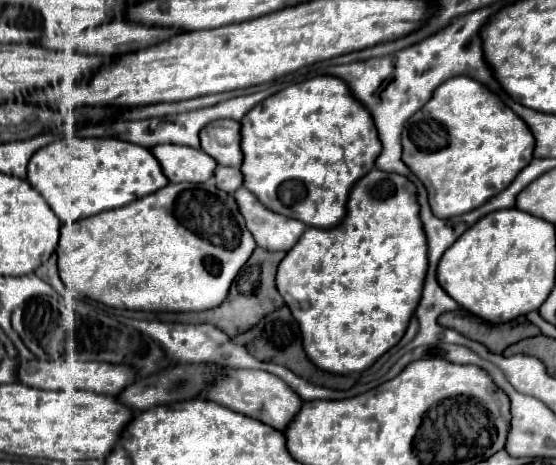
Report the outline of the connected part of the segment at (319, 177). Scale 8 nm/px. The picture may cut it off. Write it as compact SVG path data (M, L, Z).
M313 77L291 85L281 93L255 105L241 119L241 149L245 187L271 211L303 221L307 227L333 227L347 213L347 197L351 187L375 167L381 155L381 141L371 113L353 97L349 85L339 77Z

